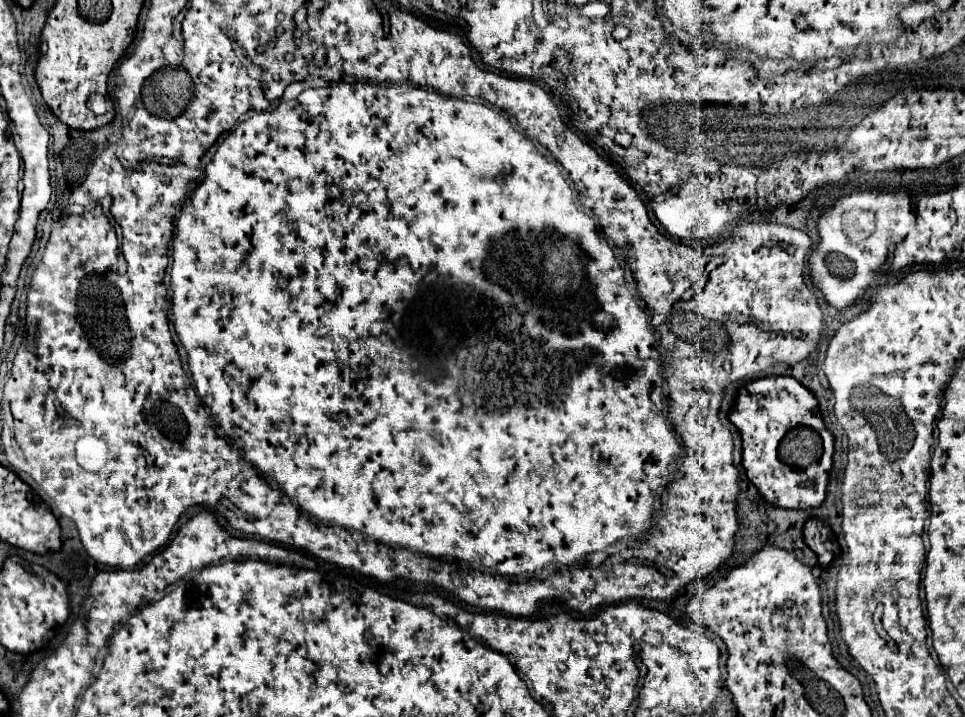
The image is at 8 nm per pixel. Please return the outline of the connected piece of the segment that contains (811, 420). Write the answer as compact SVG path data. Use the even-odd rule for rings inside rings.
M766 376L742 386L734 402L736 404L732 406L728 418L742 436L742 464L746 468L748 480L758 488L764 500L774 506L818 508L826 498L834 438L824 426L816 396L792 376ZM796 426L808 426L822 438L822 454L808 466L792 466L780 460L780 442Z

